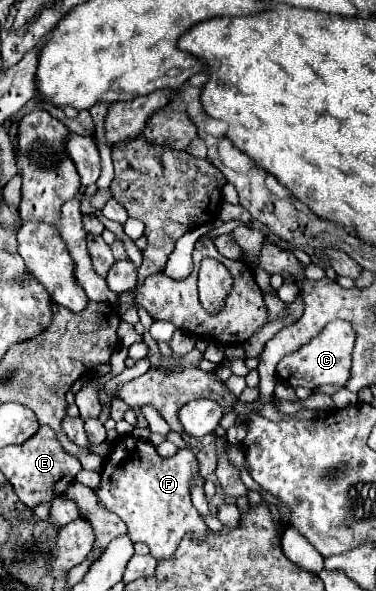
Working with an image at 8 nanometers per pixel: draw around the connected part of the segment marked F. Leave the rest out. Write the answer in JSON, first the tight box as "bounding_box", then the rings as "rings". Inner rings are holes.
{"bounding_box":[97,436,209,560],"rings":[[[123,436],[121,440],[115,442],[113,452],[105,460],[105,466],[101,472],[101,486],[97,490],[97,496],[99,496],[99,502],[107,510],[115,512],[127,524],[127,534],[133,542],[145,542],[149,546],[153,558],[165,560],[165,558],[173,556],[173,550],[177,550],[177,546],[187,530],[195,532],[195,538],[205,538],[205,534],[209,530],[205,526],[205,522],[201,520],[201,514],[191,504],[189,480],[195,474],[199,474],[199,466],[197,466],[193,452],[179,450],[173,458],[161,458],[149,442],[135,440],[133,436]]]}

